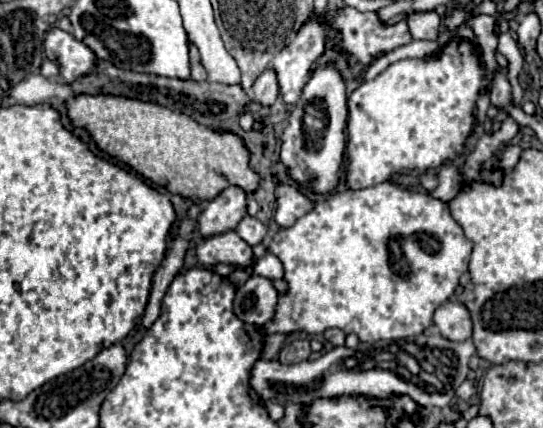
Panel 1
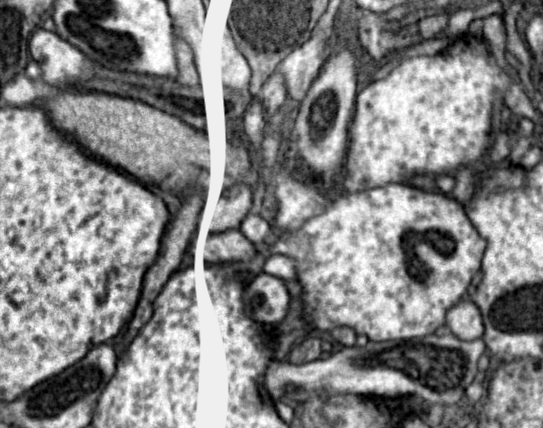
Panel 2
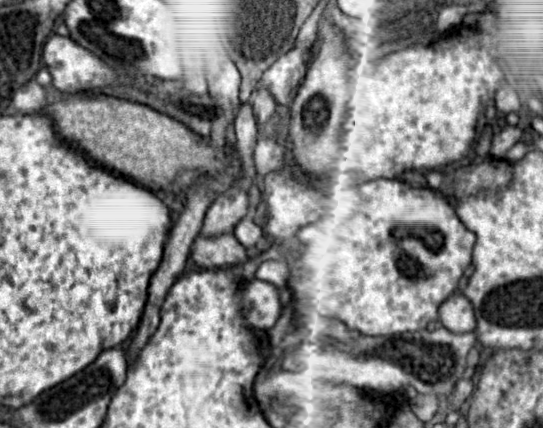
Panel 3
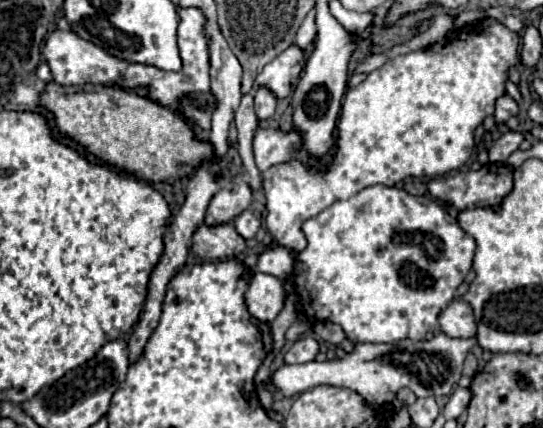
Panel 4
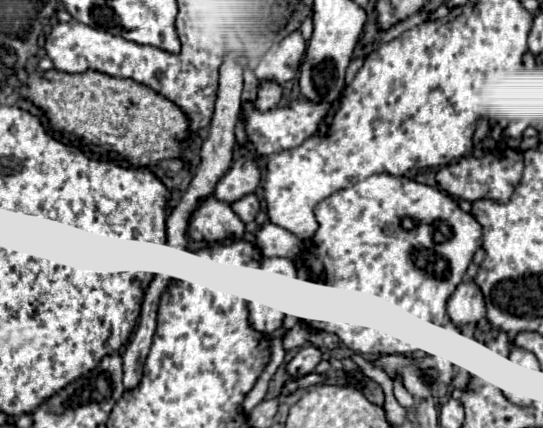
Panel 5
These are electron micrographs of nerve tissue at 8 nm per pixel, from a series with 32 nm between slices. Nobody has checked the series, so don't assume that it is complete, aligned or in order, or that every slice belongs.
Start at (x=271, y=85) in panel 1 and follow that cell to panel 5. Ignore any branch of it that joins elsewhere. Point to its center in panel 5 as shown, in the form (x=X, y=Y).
(x=270, y=93)

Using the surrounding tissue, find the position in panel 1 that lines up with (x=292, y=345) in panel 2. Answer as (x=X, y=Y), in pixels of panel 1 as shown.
(x=283, y=345)

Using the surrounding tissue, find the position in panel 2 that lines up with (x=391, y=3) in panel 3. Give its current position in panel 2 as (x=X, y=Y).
(x=403, y=9)

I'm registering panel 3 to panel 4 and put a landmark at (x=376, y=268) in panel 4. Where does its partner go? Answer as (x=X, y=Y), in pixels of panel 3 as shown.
(x=377, y=262)

